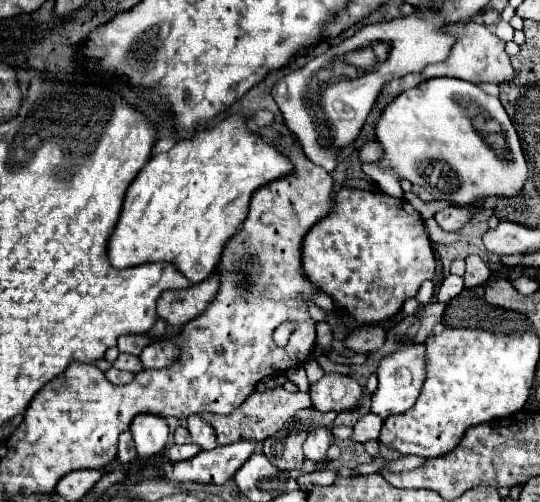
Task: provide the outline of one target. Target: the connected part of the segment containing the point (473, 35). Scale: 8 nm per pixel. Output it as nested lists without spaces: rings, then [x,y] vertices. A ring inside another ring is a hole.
[[[459,22],[459,24],[445,26],[445,32],[455,38],[455,44],[451,46],[449,58],[439,62],[439,64],[429,64],[423,72],[415,72],[415,74],[407,76],[407,78],[389,82],[381,90],[381,98],[395,98],[403,90],[417,86],[421,80],[425,82],[425,80],[431,80],[431,78],[437,78],[437,76],[453,76],[453,78],[461,78],[461,80],[467,80],[467,82],[473,82],[473,84],[483,84],[483,82],[503,84],[503,82],[509,82],[509,80],[513,80],[517,76],[517,70],[511,66],[511,58],[505,52],[505,40],[495,36],[485,24]]]

